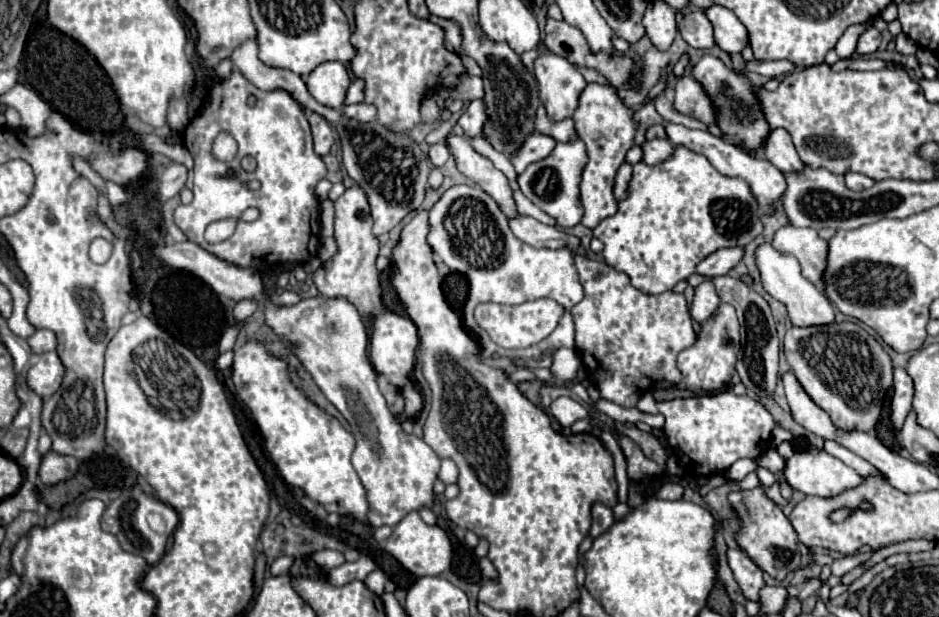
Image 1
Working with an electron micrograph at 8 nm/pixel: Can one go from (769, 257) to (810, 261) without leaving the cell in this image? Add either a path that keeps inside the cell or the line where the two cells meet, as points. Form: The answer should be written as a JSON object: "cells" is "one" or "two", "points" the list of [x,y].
{"cells":"two","points":[[772,243],[773,248],[781,252],[781,254],[793,255],[799,261],[801,274],[809,282],[812,282],[821,294],[826,295]]}

